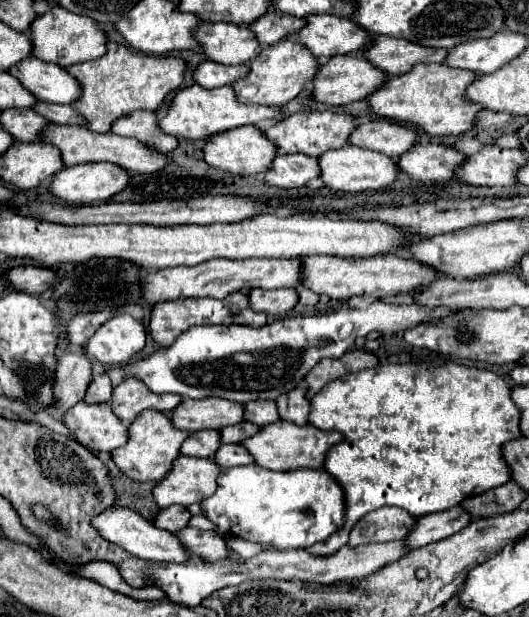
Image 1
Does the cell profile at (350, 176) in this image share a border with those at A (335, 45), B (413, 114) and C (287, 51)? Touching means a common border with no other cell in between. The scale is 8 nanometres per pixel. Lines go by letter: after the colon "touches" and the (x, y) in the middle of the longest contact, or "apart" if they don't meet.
A: apart
B: apart
C: apart

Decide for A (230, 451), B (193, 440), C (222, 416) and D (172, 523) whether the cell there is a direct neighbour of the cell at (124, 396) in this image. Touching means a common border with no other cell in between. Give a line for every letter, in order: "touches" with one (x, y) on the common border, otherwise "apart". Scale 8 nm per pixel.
A: apart
B: apart
C: touches (175, 406)
D: apart

